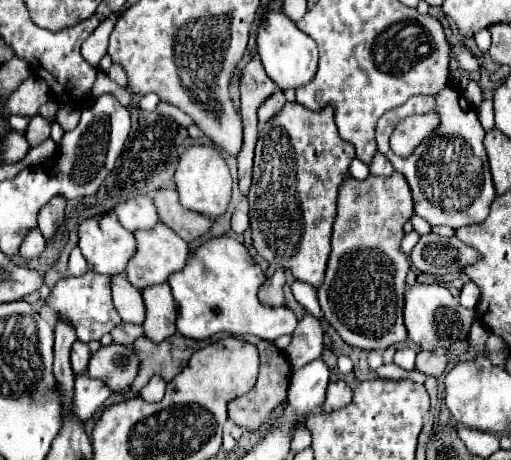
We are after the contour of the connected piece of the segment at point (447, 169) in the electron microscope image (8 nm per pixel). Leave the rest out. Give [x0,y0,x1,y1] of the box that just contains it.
[377,86,495,228]

